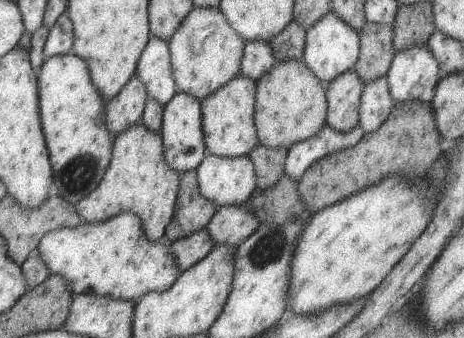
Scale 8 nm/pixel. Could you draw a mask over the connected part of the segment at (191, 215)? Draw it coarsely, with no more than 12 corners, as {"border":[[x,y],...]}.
{"border":[[196,169],[180,175],[170,243],[206,229],[218,209],[200,195]]}

